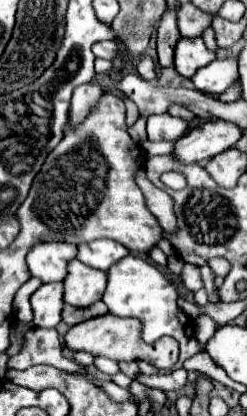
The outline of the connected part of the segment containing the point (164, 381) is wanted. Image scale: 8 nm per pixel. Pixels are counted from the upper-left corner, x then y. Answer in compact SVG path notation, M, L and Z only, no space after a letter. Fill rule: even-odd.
M179 369L179 371L173 371L169 375L143 375L143 373L137 373L135 379L139 383L143 383L145 387L157 387L157 389L163 389L163 391L179 391L179 389L183 389L183 385L187 381L187 371Z

